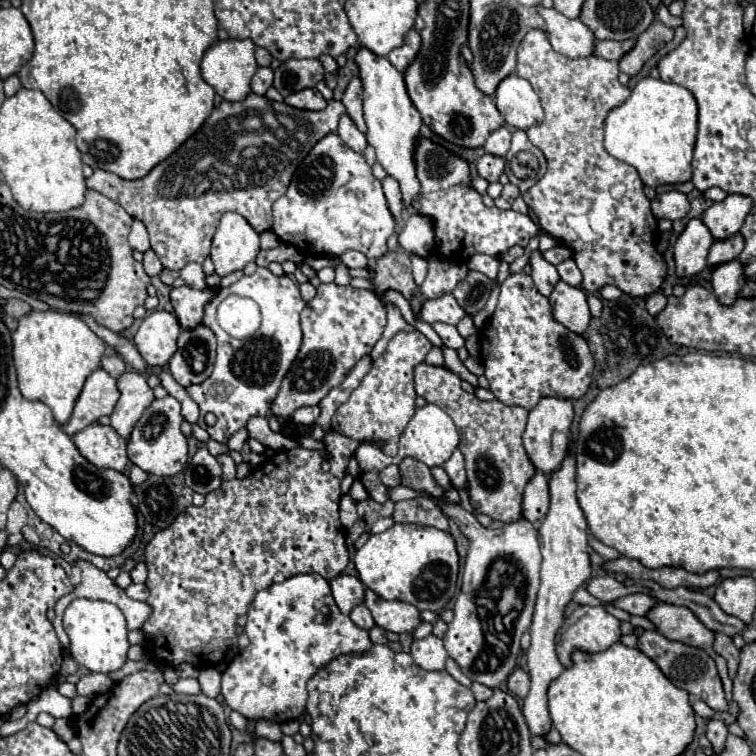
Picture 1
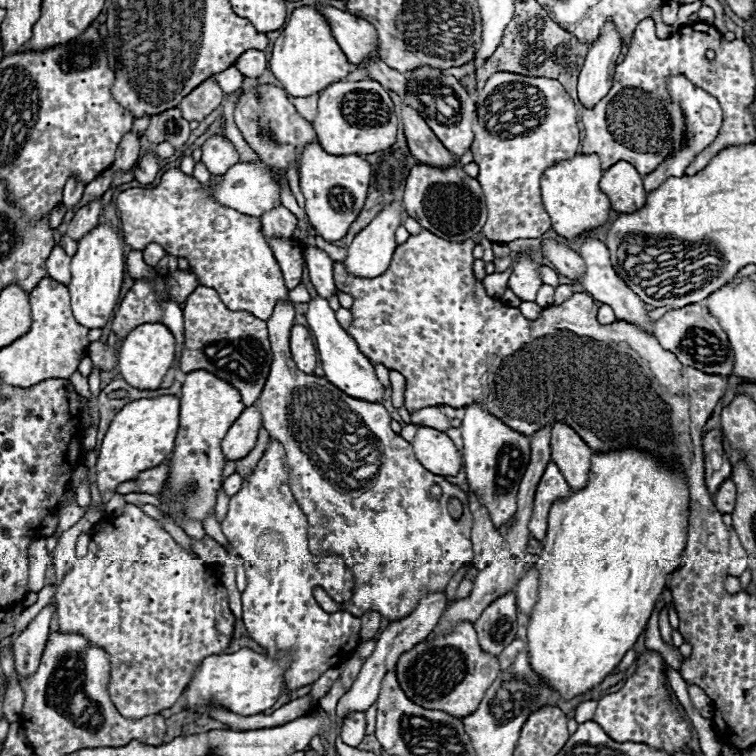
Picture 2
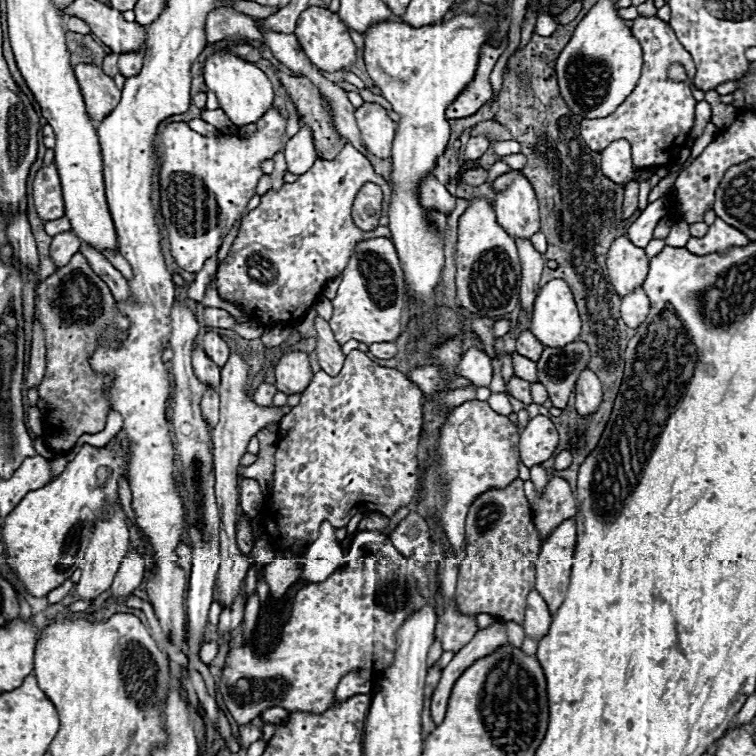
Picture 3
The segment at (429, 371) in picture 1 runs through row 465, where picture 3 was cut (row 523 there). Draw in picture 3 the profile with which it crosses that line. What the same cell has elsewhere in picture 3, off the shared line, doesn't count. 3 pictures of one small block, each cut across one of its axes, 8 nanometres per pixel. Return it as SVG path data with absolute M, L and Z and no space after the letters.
M516 478L506 488L486 490L480 494L466 516L466 558L458 572L456 608L462 614L492 614L524 622L526 596L534 588L534 564L540 552L540 538L532 524L528 500L522 490L522 480Z

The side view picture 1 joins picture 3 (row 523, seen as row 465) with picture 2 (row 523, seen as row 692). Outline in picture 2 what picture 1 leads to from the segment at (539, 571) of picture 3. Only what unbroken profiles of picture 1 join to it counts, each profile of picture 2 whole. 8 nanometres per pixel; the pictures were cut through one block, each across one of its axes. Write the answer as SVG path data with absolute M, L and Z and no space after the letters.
M554 462L546 466L546 472L538 484L534 506L532 506L532 518L528 522L528 530L536 540L544 540L546 536L546 522L548 522L548 510L550 504L562 496L570 494L570 486L564 480L562 472Z

